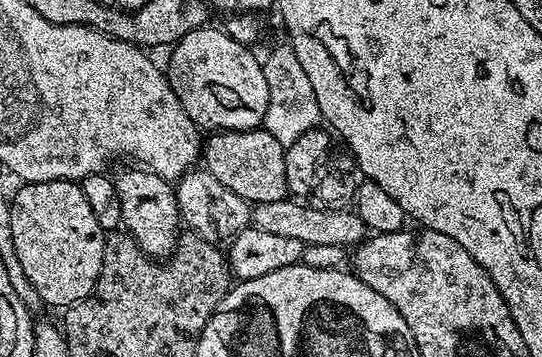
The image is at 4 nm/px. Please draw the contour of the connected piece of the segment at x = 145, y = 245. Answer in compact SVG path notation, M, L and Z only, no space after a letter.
M129 168L115 174L119 204L121 205L121 221L124 229L145 254L154 260L168 259L179 241L179 215L177 194L170 179L161 178L147 168Z

